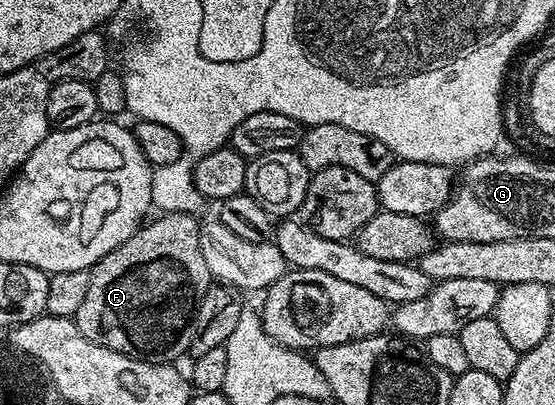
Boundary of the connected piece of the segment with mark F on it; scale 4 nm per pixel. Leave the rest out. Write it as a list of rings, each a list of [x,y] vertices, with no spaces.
[[[185,209],[170,211],[173,211],[170,215],[150,218],[137,228],[134,235],[127,237],[123,245],[111,249],[111,253],[107,253],[107,257],[103,257],[89,271],[87,297],[84,298],[83,305],[79,305],[75,316],[83,338],[106,346],[116,353],[123,354],[123,349],[127,349],[127,355],[132,351],[145,351],[149,355],[155,355],[155,363],[172,364],[181,354],[184,356],[188,352],[191,338],[189,330],[201,306],[201,300],[210,289],[211,276],[207,261],[203,261],[203,253],[199,249],[199,219],[188,215],[185,212],[188,210]]]

